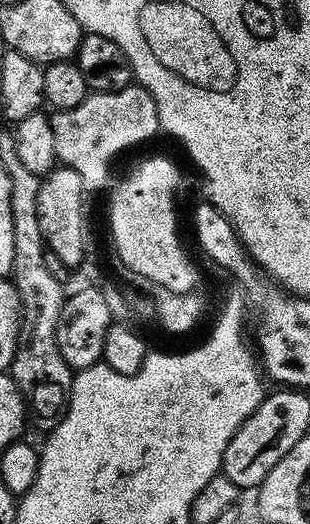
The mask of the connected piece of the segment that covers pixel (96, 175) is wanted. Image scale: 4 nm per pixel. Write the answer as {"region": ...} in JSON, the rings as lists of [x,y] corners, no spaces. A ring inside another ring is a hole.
{"region":[[[131,83],[120,91],[91,92],[84,103],[80,103],[80,107],[51,112],[50,122],[58,161],[65,168],[76,171],[87,190],[98,189],[105,183],[110,160],[117,153],[148,140],[160,129],[152,95],[143,85],[137,83]]]}

